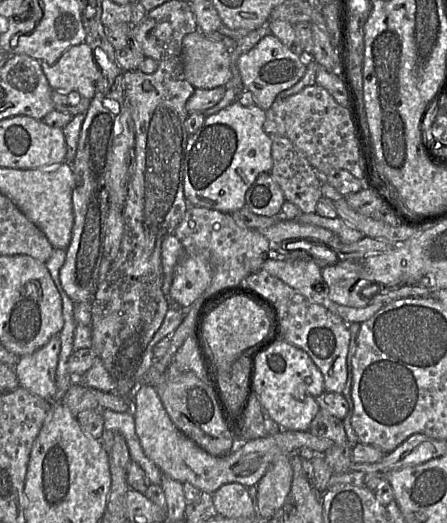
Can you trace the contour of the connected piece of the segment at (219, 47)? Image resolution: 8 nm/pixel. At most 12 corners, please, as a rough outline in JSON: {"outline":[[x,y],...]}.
{"outline":[[201,31],[182,42],[186,79],[197,89],[232,77],[225,45]]}

